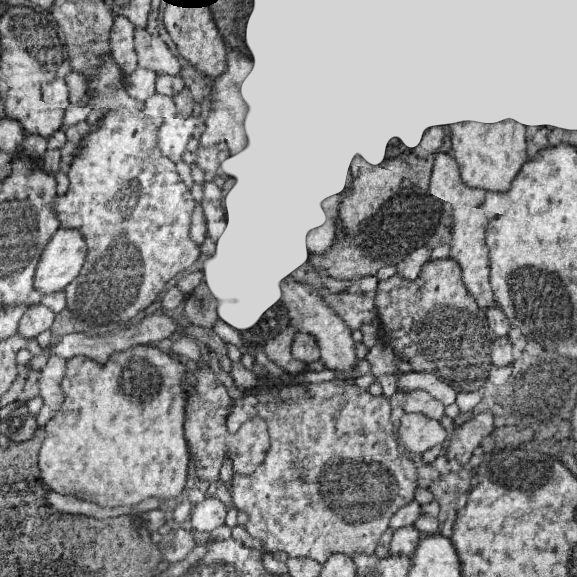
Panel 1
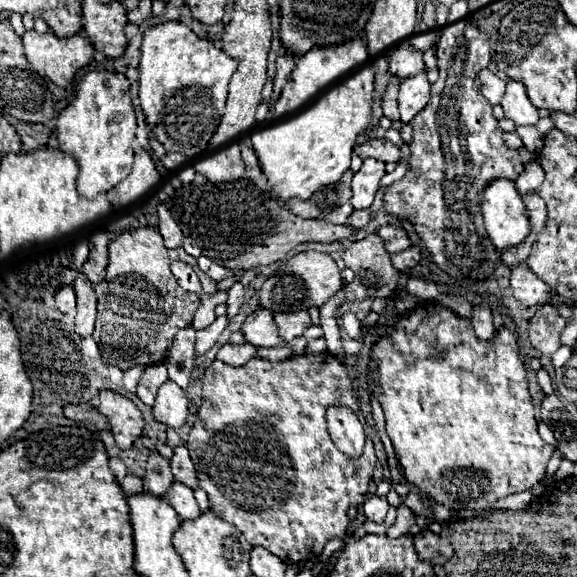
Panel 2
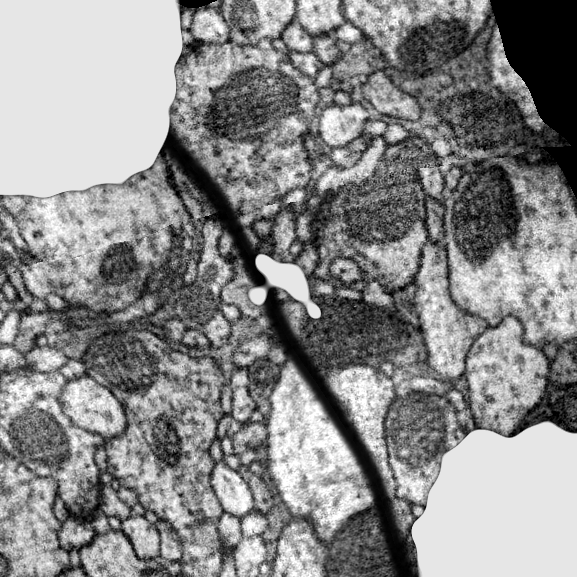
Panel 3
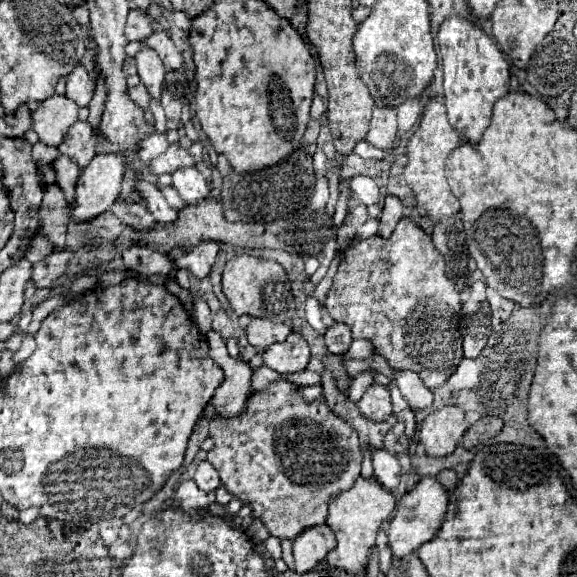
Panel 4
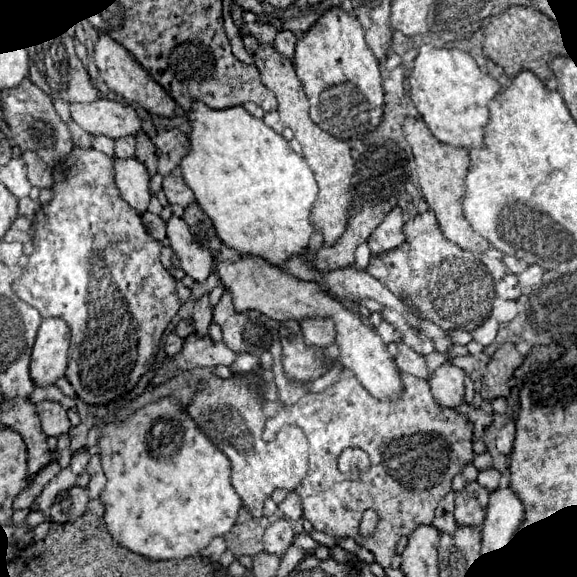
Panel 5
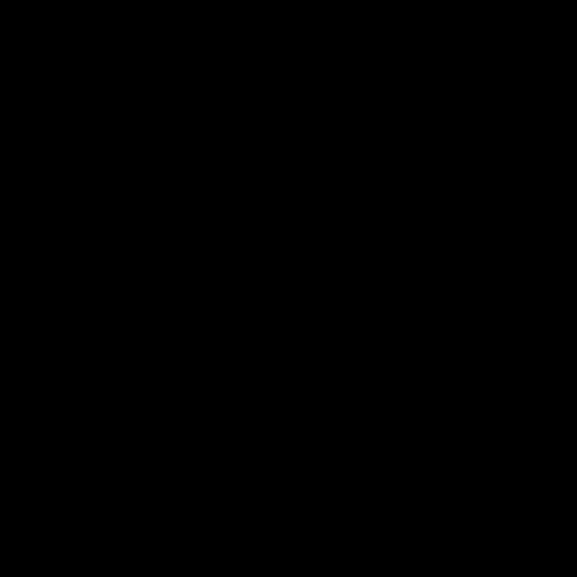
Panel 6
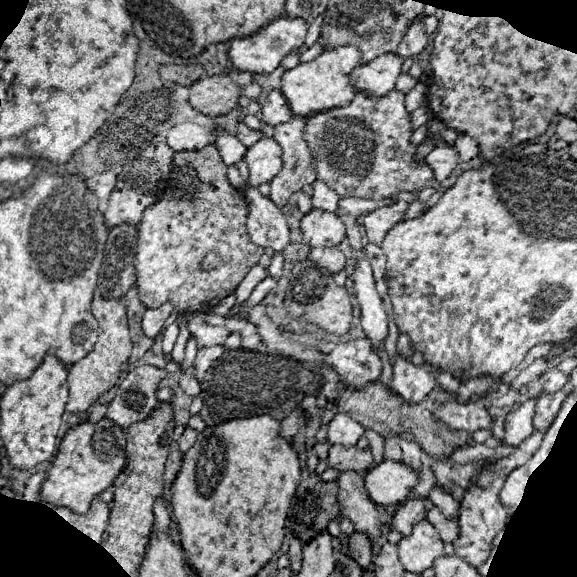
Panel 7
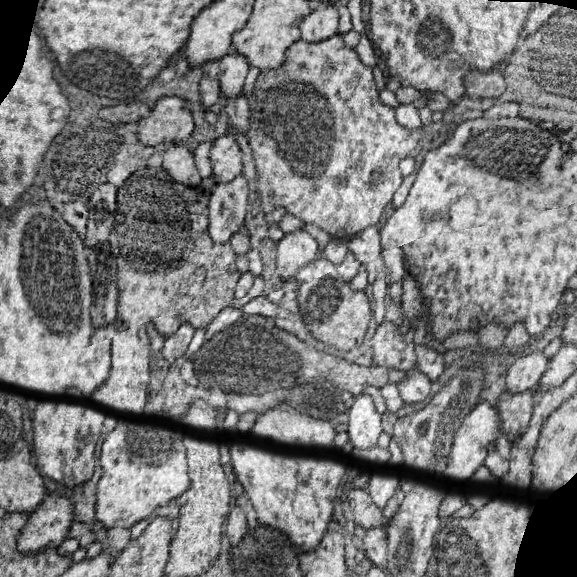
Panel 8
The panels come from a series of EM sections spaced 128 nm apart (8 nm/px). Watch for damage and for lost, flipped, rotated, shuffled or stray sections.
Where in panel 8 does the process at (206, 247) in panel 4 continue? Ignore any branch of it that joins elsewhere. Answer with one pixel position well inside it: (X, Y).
(389, 349)

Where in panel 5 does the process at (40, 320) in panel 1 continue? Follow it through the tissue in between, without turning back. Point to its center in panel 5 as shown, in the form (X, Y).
(52, 415)

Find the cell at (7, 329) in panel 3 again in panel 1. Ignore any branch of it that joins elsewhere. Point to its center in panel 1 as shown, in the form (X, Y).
(49, 378)

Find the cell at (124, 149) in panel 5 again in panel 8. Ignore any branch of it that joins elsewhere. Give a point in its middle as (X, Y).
(366, 516)

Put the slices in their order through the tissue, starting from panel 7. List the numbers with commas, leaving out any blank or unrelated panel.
7, 4, 8, 2, 3, 1, 5

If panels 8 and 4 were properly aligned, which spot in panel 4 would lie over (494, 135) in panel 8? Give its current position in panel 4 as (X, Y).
(116, 498)

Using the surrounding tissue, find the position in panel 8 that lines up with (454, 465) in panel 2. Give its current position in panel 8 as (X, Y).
(487, 164)

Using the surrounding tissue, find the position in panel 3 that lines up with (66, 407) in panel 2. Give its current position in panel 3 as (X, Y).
(445, 84)

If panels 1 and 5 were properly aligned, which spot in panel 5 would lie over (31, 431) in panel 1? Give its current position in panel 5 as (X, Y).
(80, 507)

